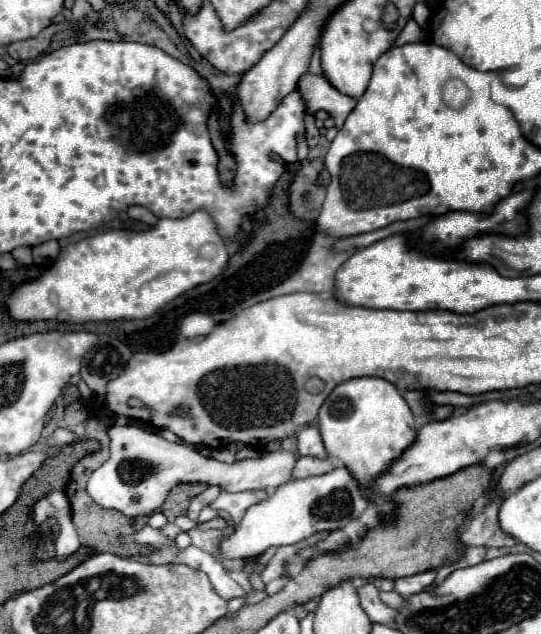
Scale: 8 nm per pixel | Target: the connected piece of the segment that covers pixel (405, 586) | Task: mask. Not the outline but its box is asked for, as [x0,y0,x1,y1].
[395,570,435,598]

